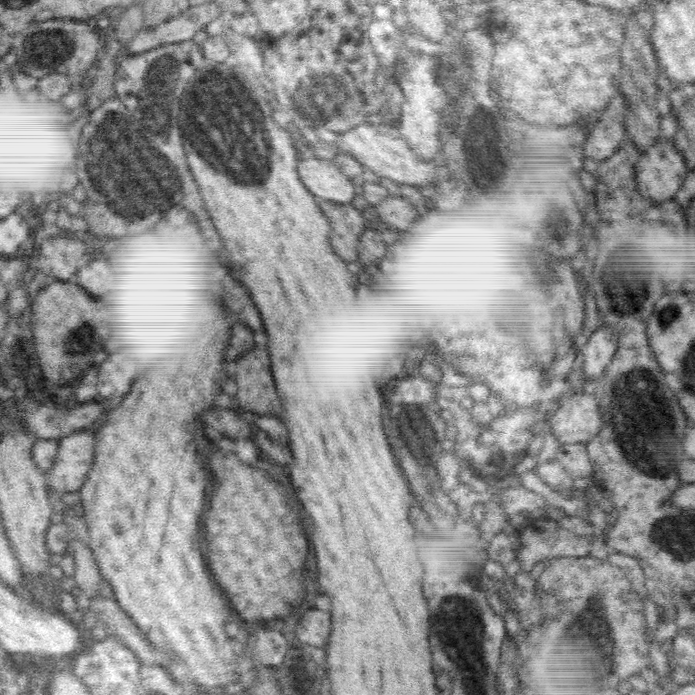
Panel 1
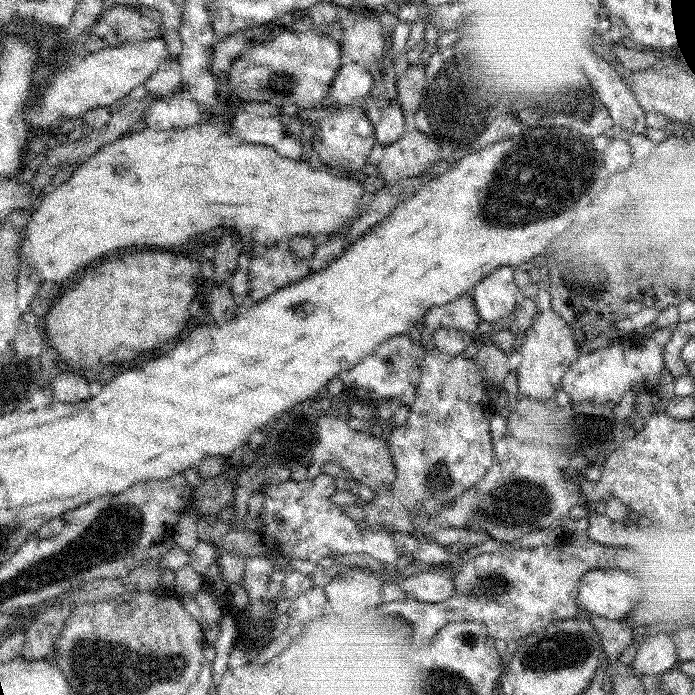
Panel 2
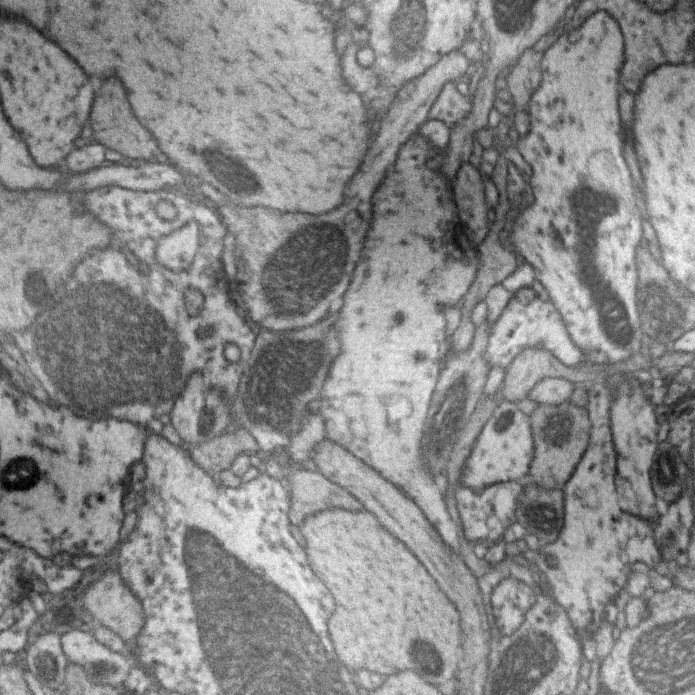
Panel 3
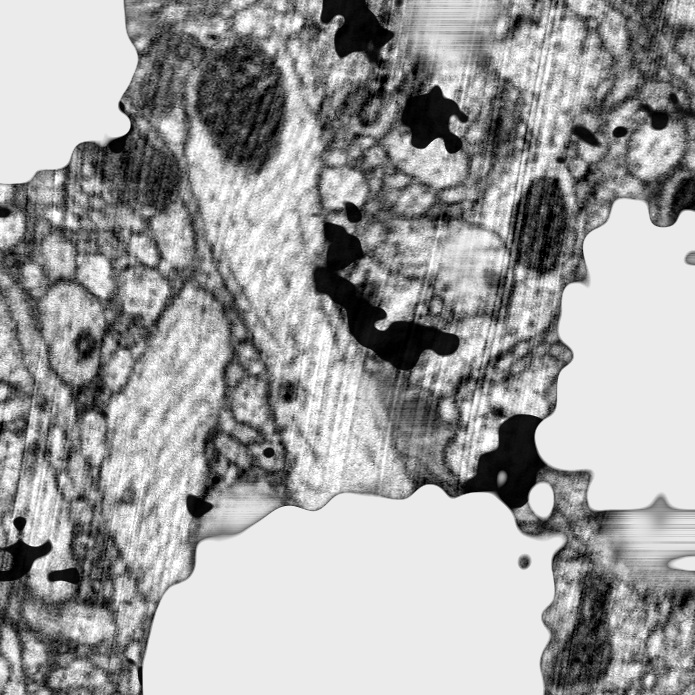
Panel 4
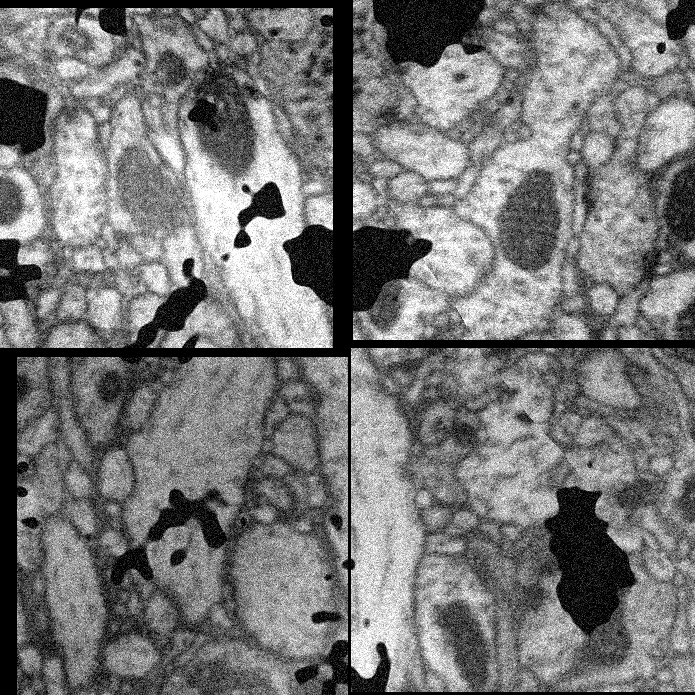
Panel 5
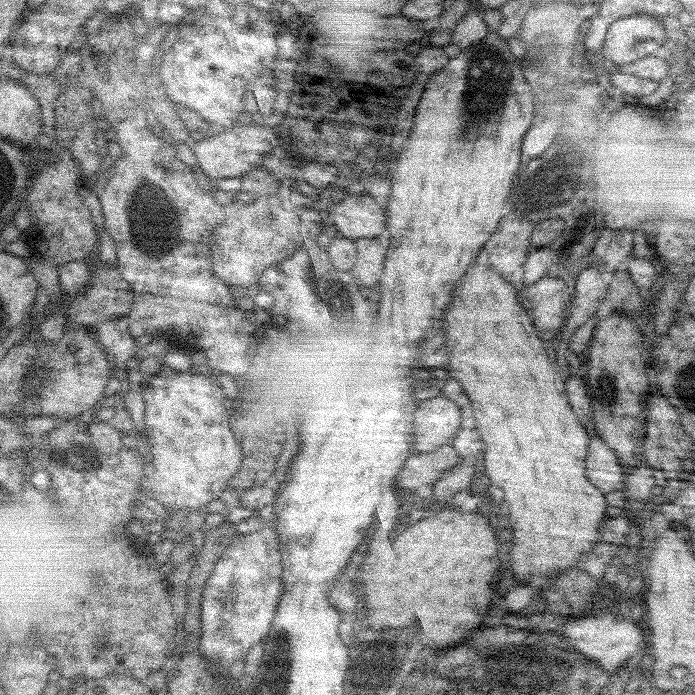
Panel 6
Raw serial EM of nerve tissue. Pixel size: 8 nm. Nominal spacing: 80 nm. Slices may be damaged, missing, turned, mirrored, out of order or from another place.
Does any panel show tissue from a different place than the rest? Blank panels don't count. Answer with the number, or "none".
3

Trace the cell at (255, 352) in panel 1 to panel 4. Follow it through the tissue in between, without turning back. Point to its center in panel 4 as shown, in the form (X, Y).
(251, 405)

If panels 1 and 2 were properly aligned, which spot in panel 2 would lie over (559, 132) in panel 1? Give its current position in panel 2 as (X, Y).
(611, 491)

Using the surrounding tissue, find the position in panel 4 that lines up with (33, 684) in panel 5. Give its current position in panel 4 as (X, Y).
(3, 649)

